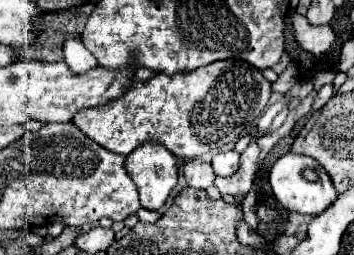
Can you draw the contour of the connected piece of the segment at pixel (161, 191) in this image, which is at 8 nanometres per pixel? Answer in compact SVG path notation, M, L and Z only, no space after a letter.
M140 144L126 158L126 170L138 186L140 202L148 210L164 206L178 180L178 160L160 144Z

